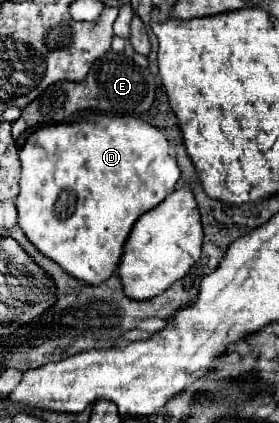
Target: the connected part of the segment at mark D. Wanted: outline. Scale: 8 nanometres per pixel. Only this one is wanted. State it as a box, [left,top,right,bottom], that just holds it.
[17,115,179,285]

